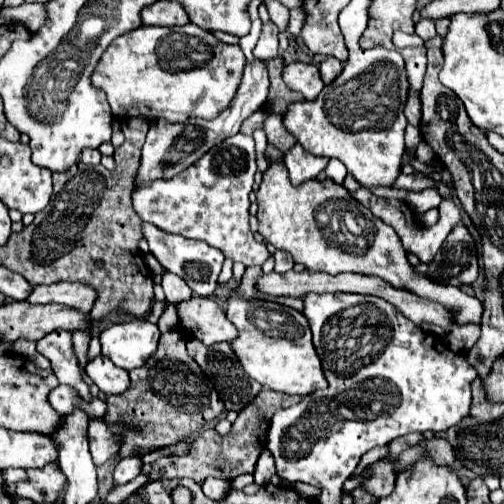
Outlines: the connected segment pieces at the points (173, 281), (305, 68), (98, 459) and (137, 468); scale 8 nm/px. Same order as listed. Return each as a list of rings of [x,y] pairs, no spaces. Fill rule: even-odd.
[[[165,272],[165,274],[163,274],[161,286],[163,286],[163,290],[165,290],[167,302],[171,302],[171,304],[189,300],[189,298],[193,296],[193,290],[189,290],[189,286],[185,286],[185,280],[177,278],[177,276],[171,274],[171,272]]]
[[[291,62],[283,68],[283,78],[285,78],[285,84],[291,90],[301,92],[305,100],[315,100],[319,96],[319,92],[323,90],[323,82],[319,78],[319,68],[315,64]]]
[[[89,420],[89,444],[95,466],[105,464],[113,454],[119,452],[123,430],[119,426],[109,428],[103,420]]]
[[[127,456],[127,458],[121,458],[117,468],[115,468],[115,474],[113,474],[113,480],[115,484],[127,484],[129,480],[137,478],[141,474],[141,468],[143,468],[143,462],[139,456]]]

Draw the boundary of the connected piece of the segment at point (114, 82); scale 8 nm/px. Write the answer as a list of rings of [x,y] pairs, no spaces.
[[[195,24],[185,26],[141,26],[119,38],[115,38],[99,64],[91,74],[95,90],[107,94],[107,102],[115,118],[145,118],[145,120],[167,120],[185,122],[189,118],[215,118],[229,106],[237,86],[241,84],[241,70],[245,68],[245,54],[239,46],[225,44],[217,40],[211,32],[201,30]]]

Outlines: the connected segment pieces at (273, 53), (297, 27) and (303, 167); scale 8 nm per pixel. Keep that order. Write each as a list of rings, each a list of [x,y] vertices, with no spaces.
[[[273,22],[263,24],[261,38],[259,38],[259,42],[257,42],[255,50],[253,50],[253,56],[255,56],[257,60],[267,62],[267,60],[279,56],[279,42],[277,42],[277,34],[279,34],[279,30],[277,30],[277,26],[275,26]]]
[[[295,8],[291,10],[291,20],[289,20],[289,34],[299,36],[301,28],[305,24],[305,10],[303,8]]]
[[[295,144],[283,158],[289,176],[291,176],[291,184],[293,186],[301,186],[307,180],[313,180],[325,166],[327,166],[327,158],[321,156],[313,156],[309,154],[301,144]]]

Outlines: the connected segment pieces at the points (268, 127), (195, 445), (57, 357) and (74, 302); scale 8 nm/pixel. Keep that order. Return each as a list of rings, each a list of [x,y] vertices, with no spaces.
[[[275,114],[269,116],[269,120],[265,120],[265,134],[267,134],[269,142],[273,142],[283,152],[287,152],[297,142],[297,138],[285,128],[283,118],[275,116]]]
[[[263,388],[261,394],[257,394],[257,398],[239,412],[237,420],[233,422],[231,432],[225,438],[217,436],[213,428],[207,428],[203,434],[199,434],[191,442],[191,454],[189,456],[159,458],[153,464],[151,480],[157,480],[157,478],[193,478],[197,484],[201,484],[207,476],[215,476],[215,478],[231,482],[233,478],[237,478],[243,472],[253,472],[255,462],[257,462],[261,450],[265,448],[265,434],[267,434],[267,424],[269,424],[271,416],[277,410],[289,408],[293,404],[297,404],[297,396],[287,396],[287,394]]]
[[[55,330],[37,342],[37,352],[43,354],[53,364],[53,372],[55,372],[59,384],[73,386],[81,394],[81,398],[85,398],[89,402],[91,392],[89,392],[89,386],[81,378],[77,358],[75,358],[71,346],[73,346],[71,332]]]
[[[57,282],[49,286],[35,286],[27,302],[31,304],[63,304],[89,314],[95,302],[95,290],[81,282]]]

